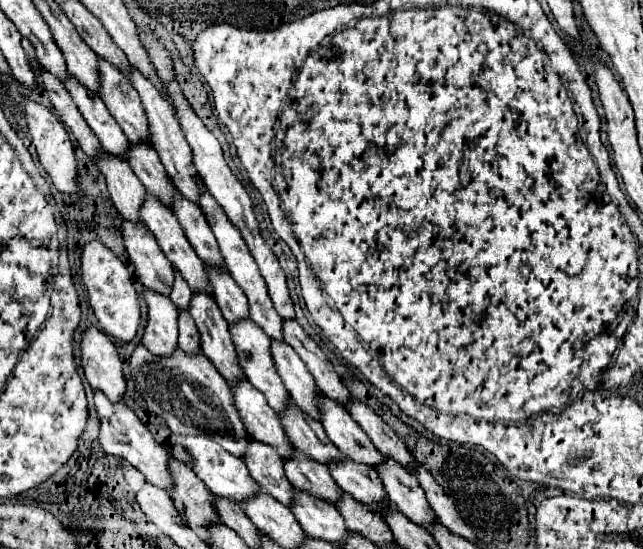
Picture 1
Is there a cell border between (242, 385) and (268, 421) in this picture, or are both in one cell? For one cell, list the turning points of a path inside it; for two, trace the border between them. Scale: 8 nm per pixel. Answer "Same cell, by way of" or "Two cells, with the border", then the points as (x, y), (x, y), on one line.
Same cell, by way of (253, 406)

